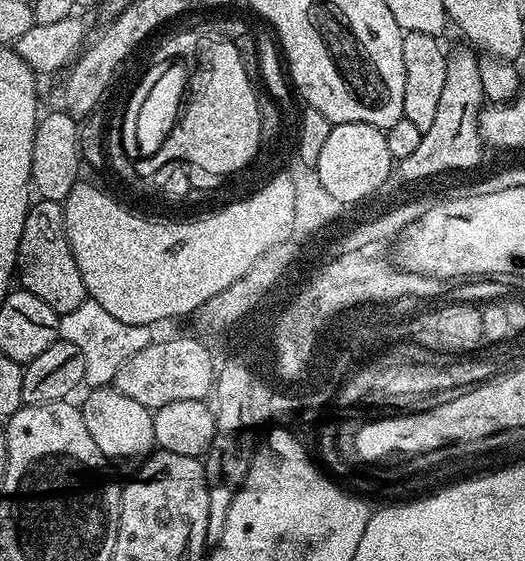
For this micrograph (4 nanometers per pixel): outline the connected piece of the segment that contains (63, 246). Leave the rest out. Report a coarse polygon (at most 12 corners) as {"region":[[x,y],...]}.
{"region":[[37,198],[16,254],[19,286],[59,316],[85,301],[64,208]]}

